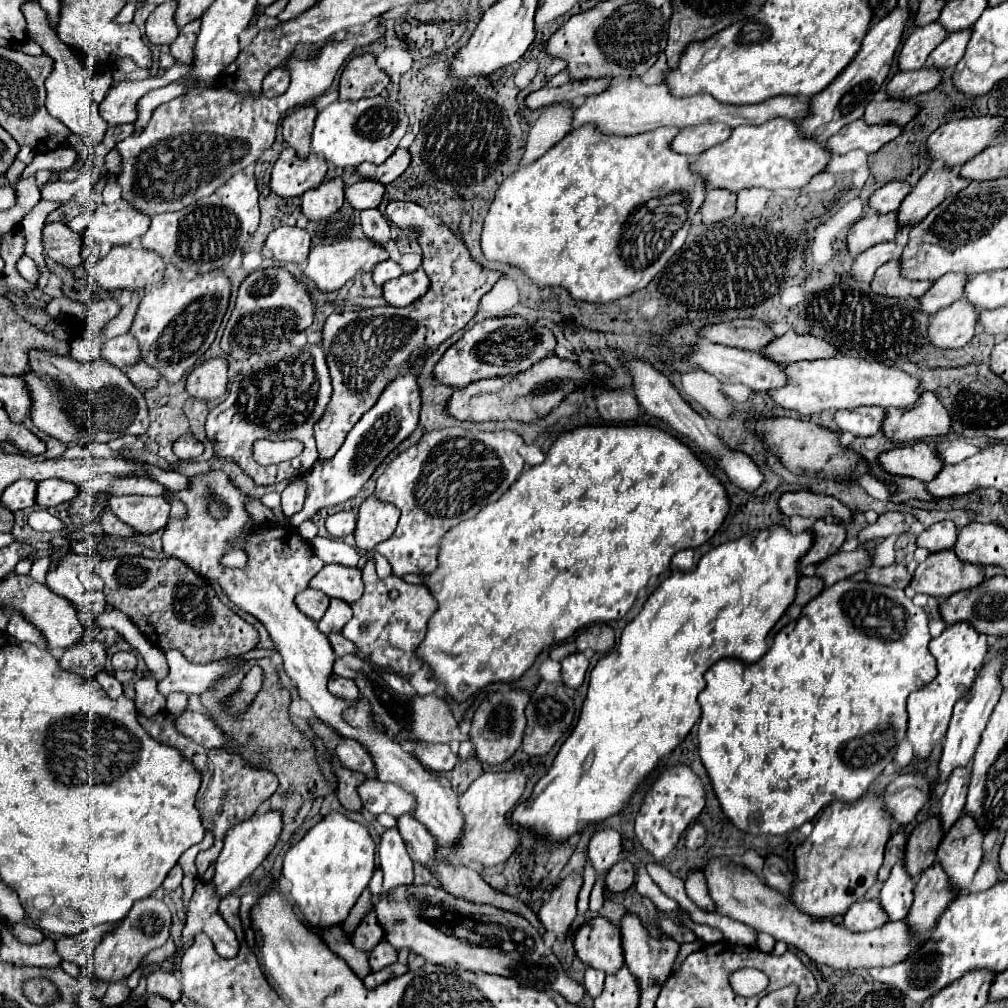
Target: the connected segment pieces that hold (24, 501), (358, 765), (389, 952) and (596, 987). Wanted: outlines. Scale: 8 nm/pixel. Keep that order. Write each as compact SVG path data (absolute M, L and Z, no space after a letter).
M27 479L15 481L1 493L1 505L7 507L9 511L27 509L35 505L35 489L37 489L37 483L33 481L27 481Z
M343 739L337 749L335 749L339 761L353 769L353 771L361 771L367 777L375 777L375 763L371 761L371 755L367 753L365 745L359 745L359 741L351 741L351 739Z
M381 941L373 951L369 951L371 971L379 971L387 965L393 965L395 961L397 961L397 951L387 941Z
M587 969L585 971L583 987L591 997L597 997L603 991L603 983L605 983L605 973L603 971L597 971L597 969Z

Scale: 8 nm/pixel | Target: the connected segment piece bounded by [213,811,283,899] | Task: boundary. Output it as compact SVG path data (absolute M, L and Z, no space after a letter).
M267 811L263 815L253 815L247 821L243 821L241 825L235 825L227 837L225 837L225 845L223 851L215 863L215 875L213 875L213 885L215 885L215 895L219 899L231 895L259 865L261 861L267 857L267 853L273 849L279 833L283 829L281 823L281 813L279 811Z

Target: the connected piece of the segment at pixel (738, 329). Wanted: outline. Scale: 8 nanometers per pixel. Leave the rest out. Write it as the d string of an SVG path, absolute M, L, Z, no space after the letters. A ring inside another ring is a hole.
M735 319L731 323L703 325L697 335L711 343L723 343L747 351L761 351L775 337L765 329L765 323L755 319Z

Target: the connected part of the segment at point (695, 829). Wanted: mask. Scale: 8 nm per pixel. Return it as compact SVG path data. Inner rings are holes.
M693 825L687 833L687 847L697 849L703 845L703 841L705 841L705 829L701 825Z

